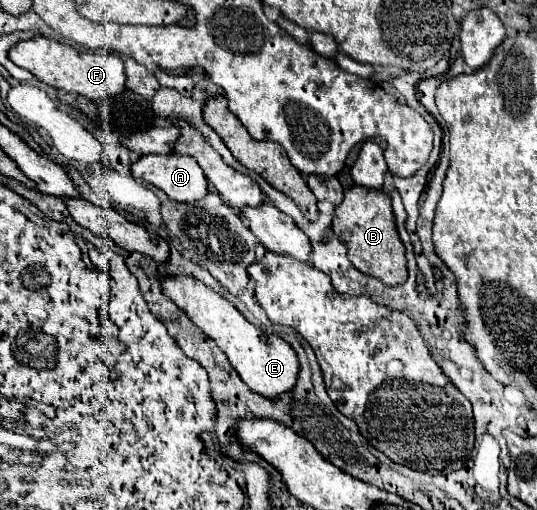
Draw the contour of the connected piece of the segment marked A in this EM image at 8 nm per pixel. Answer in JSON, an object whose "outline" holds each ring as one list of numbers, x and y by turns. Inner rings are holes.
{"outline":[[142,155,132,165,132,177,162,189,172,201,180,203,198,201,208,193,202,167,196,159,184,155]]}

